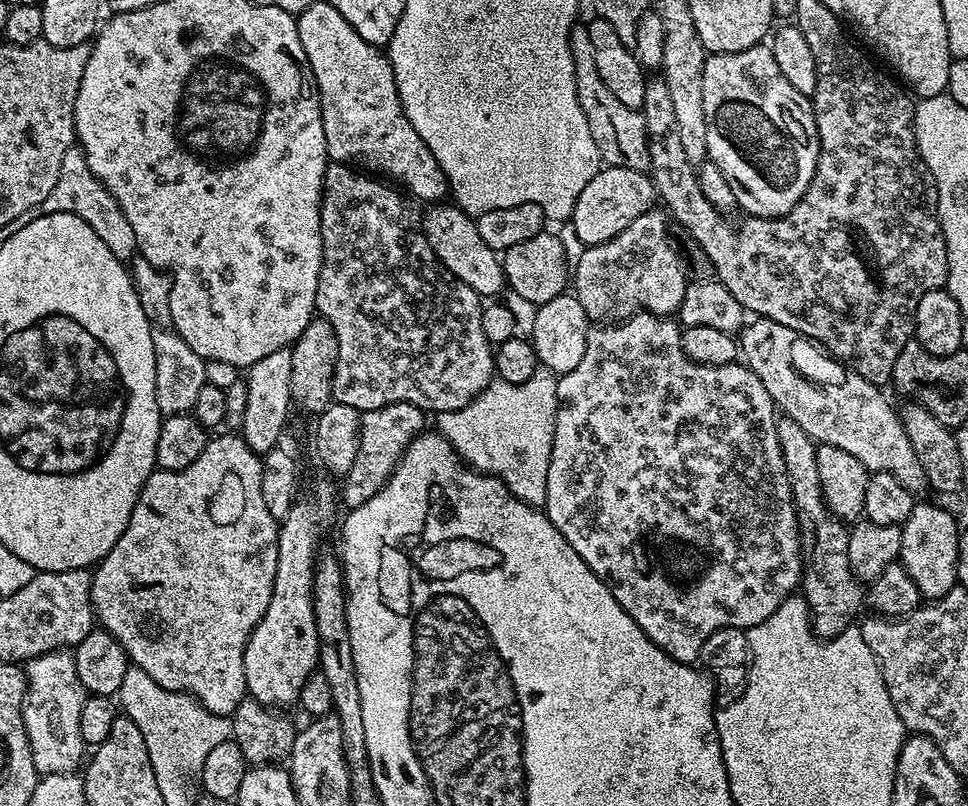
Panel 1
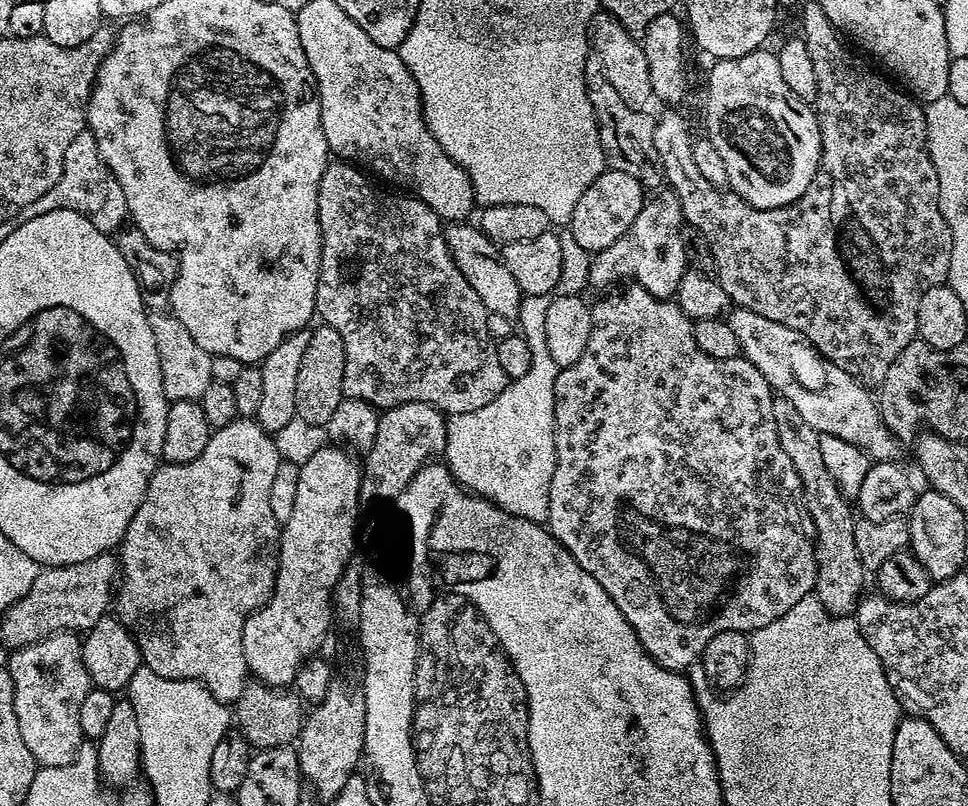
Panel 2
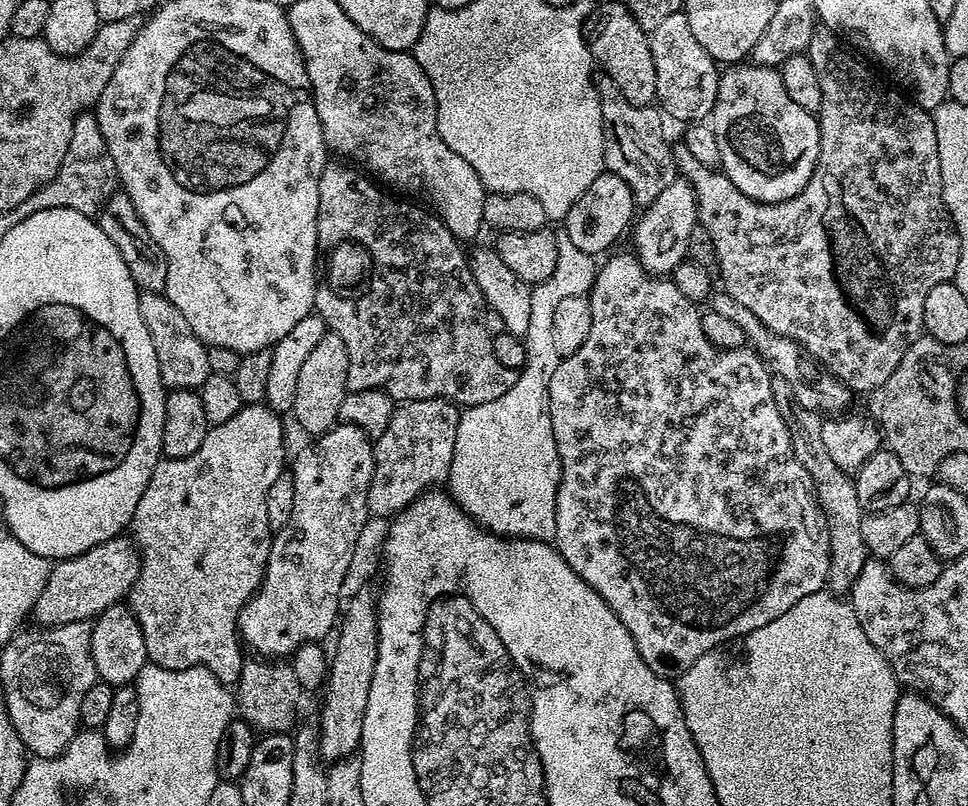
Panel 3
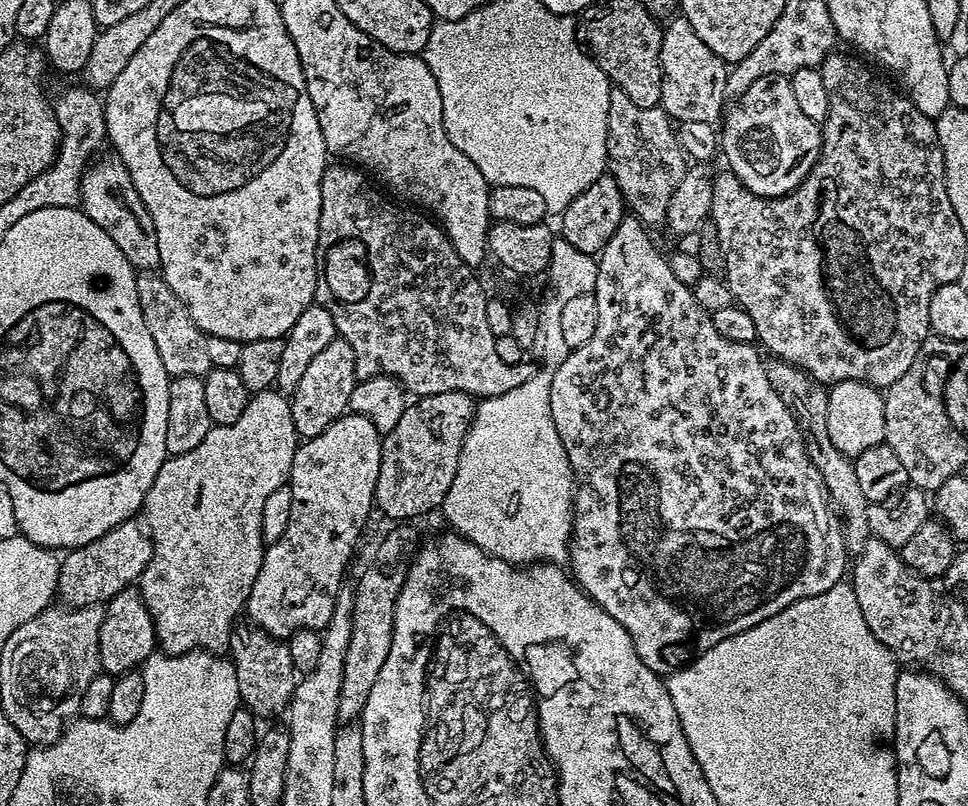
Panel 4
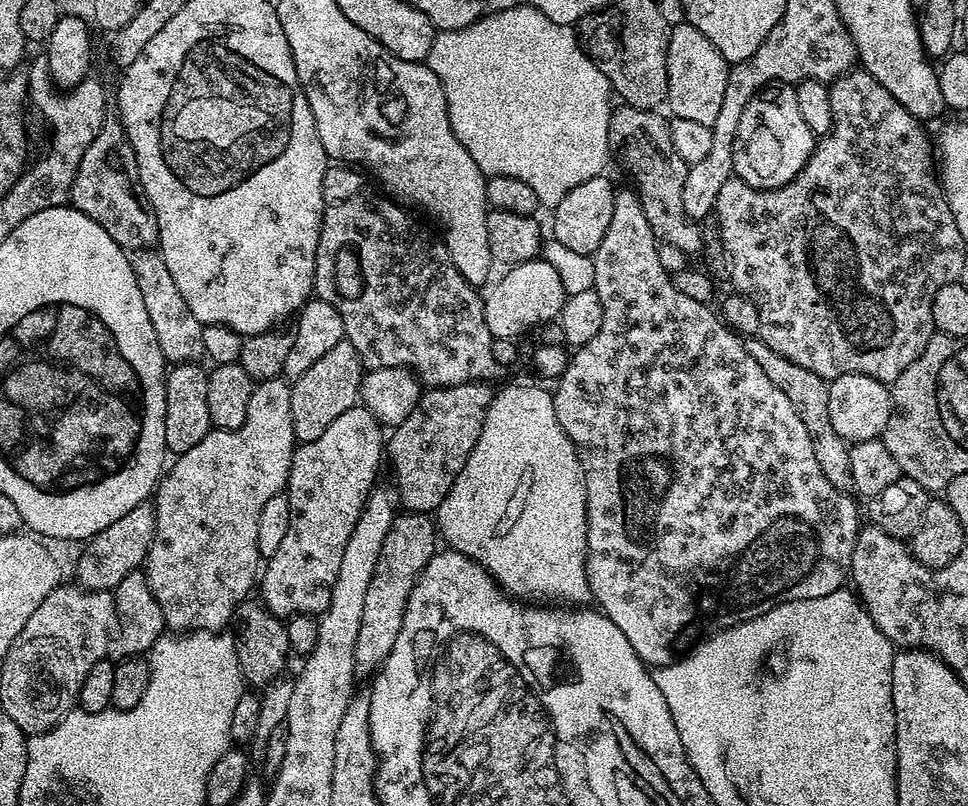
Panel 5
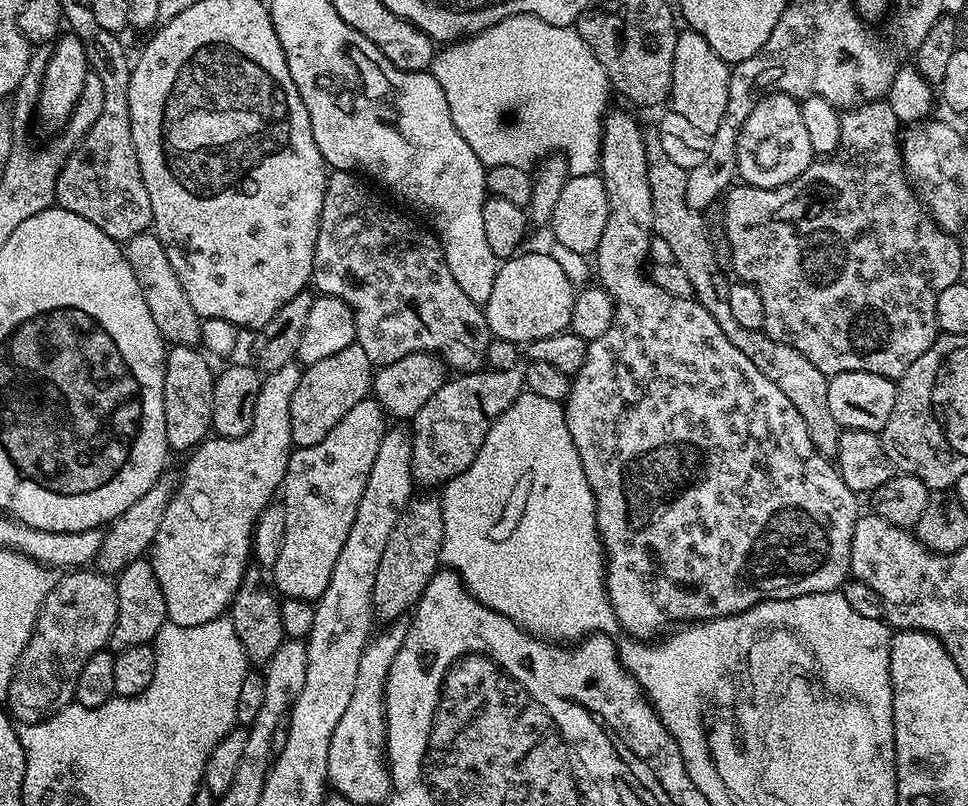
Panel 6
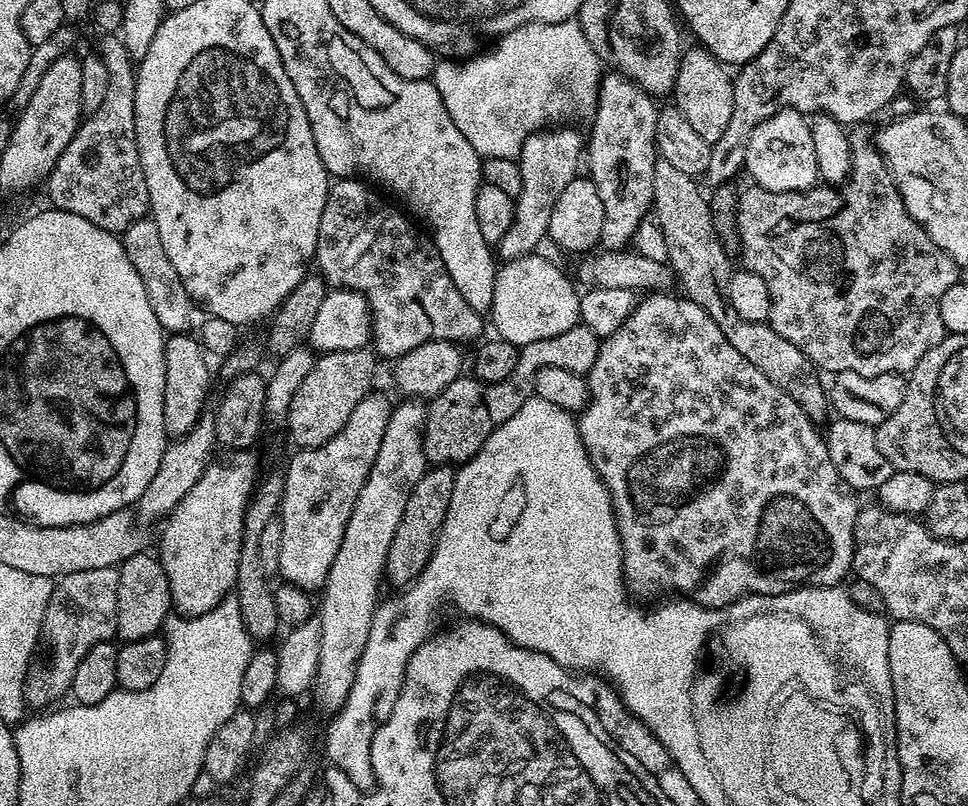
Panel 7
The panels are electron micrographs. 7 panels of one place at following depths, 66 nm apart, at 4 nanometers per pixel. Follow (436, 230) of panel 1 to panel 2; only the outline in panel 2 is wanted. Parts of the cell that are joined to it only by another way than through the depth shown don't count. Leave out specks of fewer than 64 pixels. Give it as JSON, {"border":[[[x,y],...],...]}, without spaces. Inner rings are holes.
{"border":[[[470,222],[449,223],[444,229],[444,237],[455,265],[482,298],[488,312],[500,314],[509,320],[517,319],[524,295],[501,258],[500,248],[477,225]]]}

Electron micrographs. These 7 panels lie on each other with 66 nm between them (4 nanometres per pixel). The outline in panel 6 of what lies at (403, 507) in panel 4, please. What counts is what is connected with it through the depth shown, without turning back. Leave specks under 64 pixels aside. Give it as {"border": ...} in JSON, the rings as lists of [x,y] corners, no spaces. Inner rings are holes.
{"border":[[[520,366],[501,372],[491,370],[465,372],[453,375],[453,377],[453,380],[452,377],[445,379],[444,385],[438,390],[434,390],[434,395],[426,401],[426,406],[422,406],[422,410],[418,410],[418,414],[410,421],[412,478],[417,485],[425,484],[428,487],[425,489],[428,490],[435,489],[432,488],[435,484],[437,486],[447,484],[455,476],[462,474],[462,470],[466,470],[466,466],[470,466],[470,462],[474,462],[488,433],[490,423],[488,412],[492,412],[491,414],[504,412],[515,400],[520,399],[520,393],[525,391],[524,369]]]}

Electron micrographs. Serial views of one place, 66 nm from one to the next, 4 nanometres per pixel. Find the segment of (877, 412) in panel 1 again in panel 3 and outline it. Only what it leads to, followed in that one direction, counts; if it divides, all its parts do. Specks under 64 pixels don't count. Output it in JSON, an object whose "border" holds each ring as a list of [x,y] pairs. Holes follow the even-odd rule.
{"border":[[[717,291],[711,297],[710,308],[711,311],[738,322],[738,326],[742,326],[742,330],[746,330],[746,338],[752,351],[770,365],[771,371],[775,375],[786,378],[786,382],[790,382],[790,390],[794,390],[794,398],[798,398],[798,402],[802,402],[802,406],[824,414],[840,414],[847,409],[844,407],[854,399],[853,393],[844,385],[843,380],[838,379],[827,370],[821,370],[816,361],[796,341],[774,334],[774,330],[762,326],[762,322],[758,318],[754,318],[753,312],[746,310],[746,306],[742,306],[742,302],[734,302],[734,298],[730,298],[728,292]]]}

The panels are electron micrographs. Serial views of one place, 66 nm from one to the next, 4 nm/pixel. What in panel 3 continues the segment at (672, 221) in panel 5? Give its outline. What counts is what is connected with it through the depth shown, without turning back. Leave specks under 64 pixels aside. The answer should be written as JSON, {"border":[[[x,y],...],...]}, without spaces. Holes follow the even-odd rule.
{"border":[[[600,74],[595,77],[595,81],[602,106],[605,169],[613,172],[618,178],[622,178],[622,182],[626,182],[626,186],[630,186],[630,194],[635,198],[637,205],[650,205],[658,198],[658,194],[662,194],[662,190],[666,190],[666,186],[670,186],[670,182],[674,182],[678,178],[676,159],[672,157],[673,145],[668,144],[667,138],[664,137],[665,117],[659,107],[652,106],[645,110],[626,102],[626,98],[622,98],[622,90],[618,90],[618,86],[614,86],[610,77]]]}

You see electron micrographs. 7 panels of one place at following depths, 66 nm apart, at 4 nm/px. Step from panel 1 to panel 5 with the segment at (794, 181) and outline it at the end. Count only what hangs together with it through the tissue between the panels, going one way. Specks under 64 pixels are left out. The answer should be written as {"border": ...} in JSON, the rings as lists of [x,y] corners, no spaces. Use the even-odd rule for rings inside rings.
{"border":[[[773,82],[760,89],[742,110],[734,134],[732,167],[739,176],[755,188],[780,188],[804,169],[814,147],[810,126],[798,111],[798,98],[791,84]]]}

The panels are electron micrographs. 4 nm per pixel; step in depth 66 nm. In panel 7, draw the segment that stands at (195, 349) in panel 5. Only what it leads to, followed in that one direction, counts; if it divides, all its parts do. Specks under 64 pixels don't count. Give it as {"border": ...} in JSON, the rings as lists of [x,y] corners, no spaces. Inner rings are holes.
{"border":[[[151,218],[134,222],[122,233],[122,243],[126,258],[130,258],[130,266],[138,270],[138,278],[142,278],[142,286],[146,286],[146,299],[154,310],[154,318],[158,318],[165,333],[188,332],[191,329],[194,305],[190,294],[186,294],[186,286],[182,286],[182,278],[178,278],[178,270],[174,270],[170,258],[166,258],[156,223]]]}

